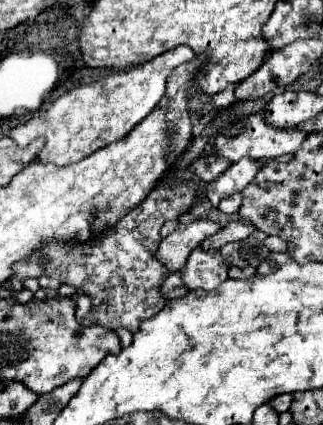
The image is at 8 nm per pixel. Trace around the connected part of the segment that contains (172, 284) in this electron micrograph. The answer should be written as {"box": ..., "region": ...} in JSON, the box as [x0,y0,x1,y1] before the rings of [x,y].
{"box":[162,272,188,300],"region":[[[176,272],[174,276],[170,274],[170,278],[164,280],[164,286],[162,286],[162,296],[166,300],[172,300],[172,298],[180,298],[188,292],[188,288],[182,284],[182,272]]]}

